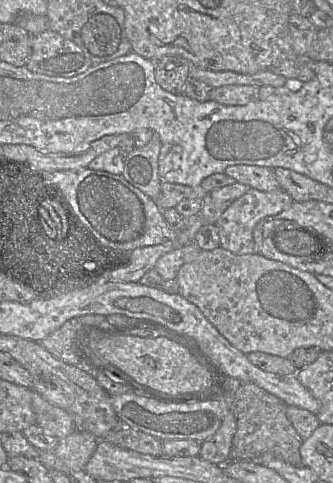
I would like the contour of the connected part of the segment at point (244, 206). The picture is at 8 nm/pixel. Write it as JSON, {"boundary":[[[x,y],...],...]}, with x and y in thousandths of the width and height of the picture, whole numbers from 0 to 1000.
{"boundary":[[[754,389],[742,400],[706,414],[646,462],[661,493],[661,511],[712,528],[769,524],[760,495],[766,468],[799,449],[832,445],[865,433],[880,418],[877,408],[853,393],[790,398]]]}

